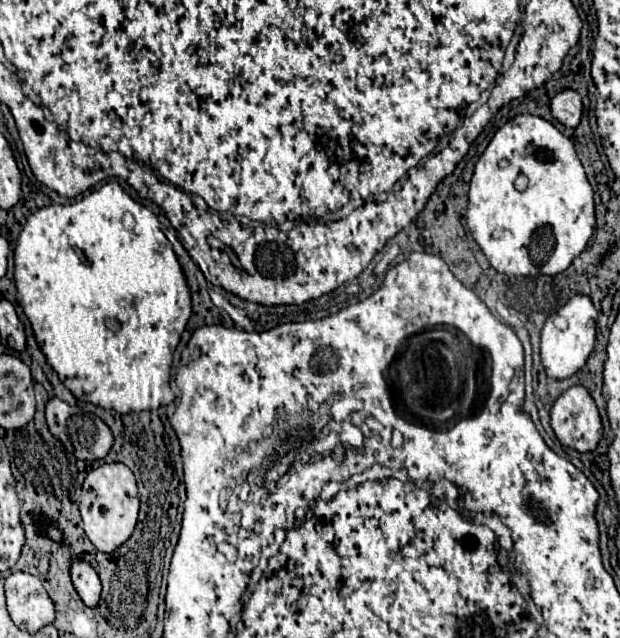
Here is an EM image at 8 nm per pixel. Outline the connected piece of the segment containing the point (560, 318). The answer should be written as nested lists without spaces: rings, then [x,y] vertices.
[[[576,295],[562,305],[554,317],[556,321],[550,321],[550,317],[544,323],[542,329],[542,343],[540,343],[540,357],[542,365],[548,373],[548,377],[554,379],[566,379],[574,375],[582,365],[586,363],[590,351],[594,349],[594,337],[596,337],[596,319],[598,311],[594,309],[588,295]]]

